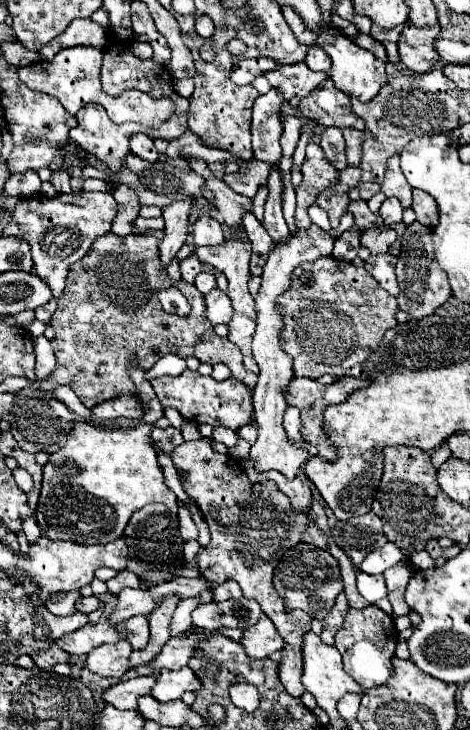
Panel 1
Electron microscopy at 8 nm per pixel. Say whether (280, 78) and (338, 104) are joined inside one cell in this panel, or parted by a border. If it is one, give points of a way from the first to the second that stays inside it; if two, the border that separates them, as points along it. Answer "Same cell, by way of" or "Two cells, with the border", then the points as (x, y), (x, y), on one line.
Two cells, with the border (300, 98), (311, 93), (313, 89), (317, 89), (328, 78)

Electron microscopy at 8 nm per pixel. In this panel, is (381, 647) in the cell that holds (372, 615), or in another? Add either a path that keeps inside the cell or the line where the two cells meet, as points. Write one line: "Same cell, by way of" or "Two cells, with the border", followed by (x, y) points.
Same cell, by way of (380, 631)

